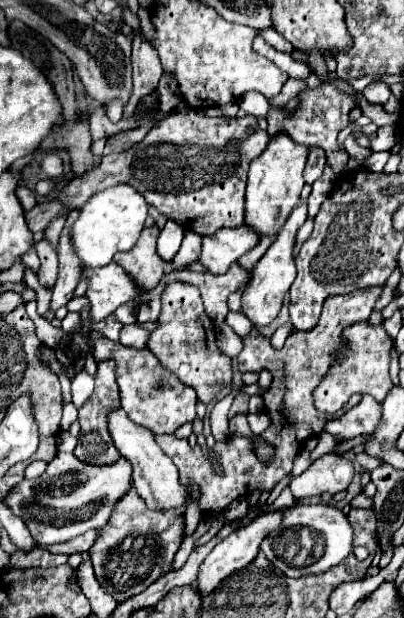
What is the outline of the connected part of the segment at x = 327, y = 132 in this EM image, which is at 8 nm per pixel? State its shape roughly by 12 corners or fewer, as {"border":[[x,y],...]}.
{"border":[[329,82],[305,88],[295,108],[271,106],[269,136],[319,146],[337,176],[349,155],[337,134],[353,96]]}

